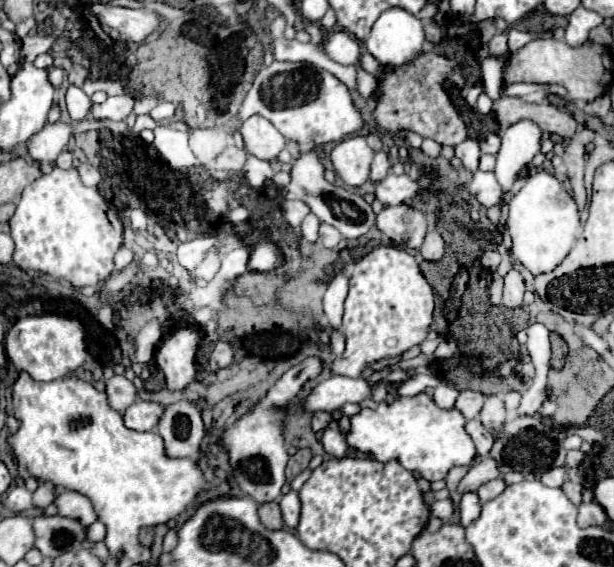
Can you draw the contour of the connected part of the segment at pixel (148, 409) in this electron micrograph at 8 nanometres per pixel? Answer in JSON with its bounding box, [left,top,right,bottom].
[122,401,162,431]

